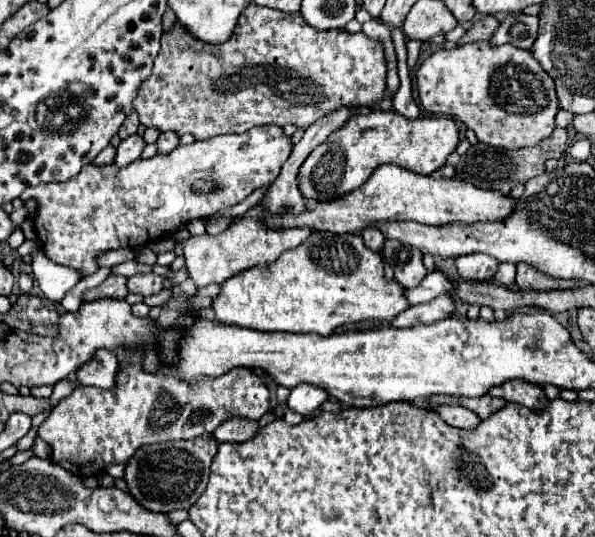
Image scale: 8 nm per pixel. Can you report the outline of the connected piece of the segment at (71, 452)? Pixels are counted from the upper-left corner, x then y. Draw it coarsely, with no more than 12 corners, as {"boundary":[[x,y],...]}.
{"boundary":[[178,325],[160,371],[120,361],[116,389],[78,385],[38,429],[76,477],[126,465],[148,443],[260,419],[250,369],[180,381]]}

